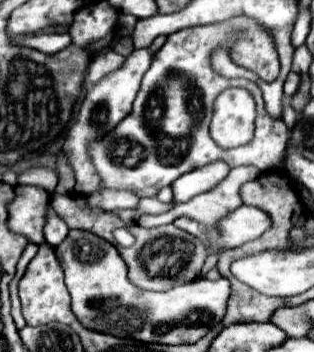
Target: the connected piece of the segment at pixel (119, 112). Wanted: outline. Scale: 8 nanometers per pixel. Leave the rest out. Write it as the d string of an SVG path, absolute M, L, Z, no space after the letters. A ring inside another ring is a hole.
M142 48L142 50L134 50L126 60L124 64L106 74L100 82L96 82L86 94L84 94L84 100L80 104L80 112L78 112L78 118L76 118L76 124L70 128L68 132L68 138L66 138L66 144L64 144L64 150L68 152L68 158L70 158L70 164L74 168L74 174L76 174L76 186L74 190L80 192L80 194L92 194L98 190L98 174L88 158L88 144L96 138L100 138L102 134L110 132L124 116L130 114L132 110L132 102L134 102L134 96L140 88L140 80L144 76L144 72L148 70L150 66L150 52L148 48Z

